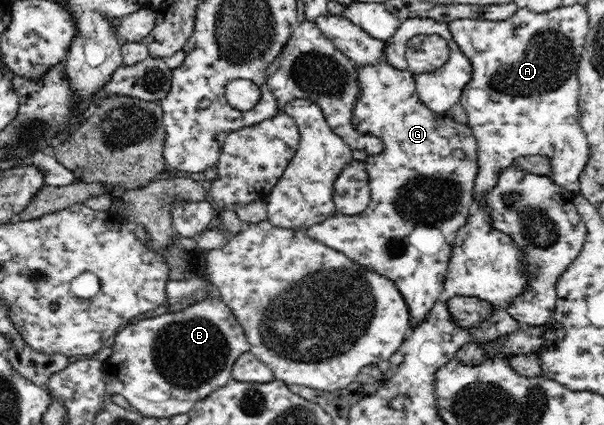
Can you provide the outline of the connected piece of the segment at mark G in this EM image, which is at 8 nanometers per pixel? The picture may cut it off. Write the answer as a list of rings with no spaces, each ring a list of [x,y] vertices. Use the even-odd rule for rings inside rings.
[[[418,35],[407,43],[406,71],[387,62],[357,67],[359,95],[353,107],[353,126],[362,134],[378,137],[384,146],[382,153],[367,155],[365,159],[371,201],[357,215],[336,212],[306,229],[311,239],[393,280],[408,304],[411,329],[427,317],[441,296],[457,230],[468,222],[468,216],[475,208],[474,181],[478,174],[478,148],[472,128],[468,124],[455,122],[449,114],[431,111],[416,94],[417,75],[436,71],[449,57],[449,45],[439,35]]]

